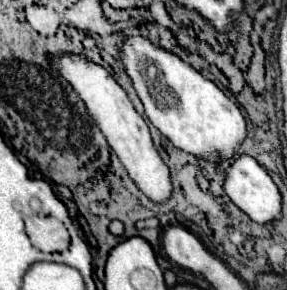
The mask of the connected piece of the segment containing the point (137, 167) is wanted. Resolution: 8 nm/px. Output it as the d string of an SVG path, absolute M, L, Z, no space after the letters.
M63 54L63 56L49 56L51 66L61 72L61 76L75 88L75 92L85 102L89 114L97 122L99 130L105 134L111 150L117 154L117 158L123 162L127 174L135 182L135 186L153 202L165 204L171 198L173 184L169 176L167 164L161 160L159 152L153 146L149 126L145 120L137 114L131 100L127 98L125 90L115 82L115 78L99 64L87 62L83 56L75 54Z

